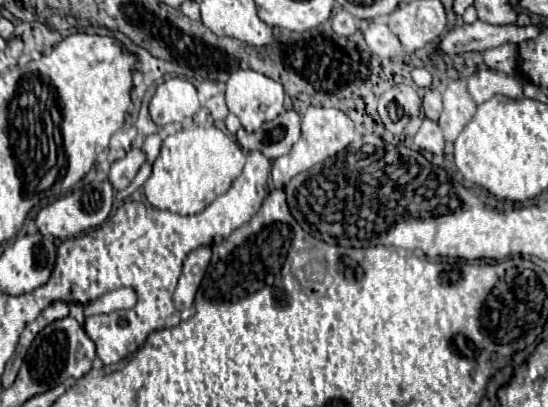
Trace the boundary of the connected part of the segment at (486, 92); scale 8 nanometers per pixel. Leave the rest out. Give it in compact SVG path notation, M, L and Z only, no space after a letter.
M491 69L477 71L467 81L467 89L469 89L471 97L475 99L475 103L485 103L497 93L513 97L513 99L523 97L523 85L521 83L517 83L513 77L509 77L505 73L495 73Z

